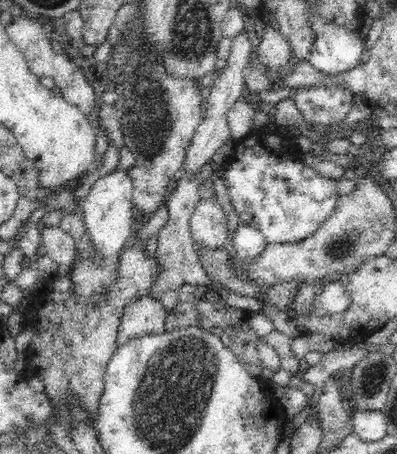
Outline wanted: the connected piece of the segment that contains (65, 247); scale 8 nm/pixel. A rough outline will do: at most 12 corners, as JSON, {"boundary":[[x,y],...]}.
{"boundary":[[61,227],[42,229],[41,245],[58,265],[79,258],[73,238]]}

